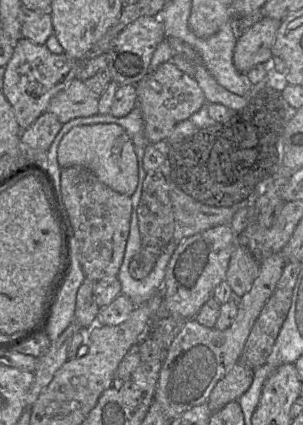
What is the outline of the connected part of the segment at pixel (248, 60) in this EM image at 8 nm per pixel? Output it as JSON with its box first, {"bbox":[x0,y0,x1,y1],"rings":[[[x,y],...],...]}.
{"bbox":[233,17,282,74],"rings":[[[263,17],[238,35],[233,52],[233,64],[246,74],[254,65],[270,66],[272,47],[282,20]]]}

